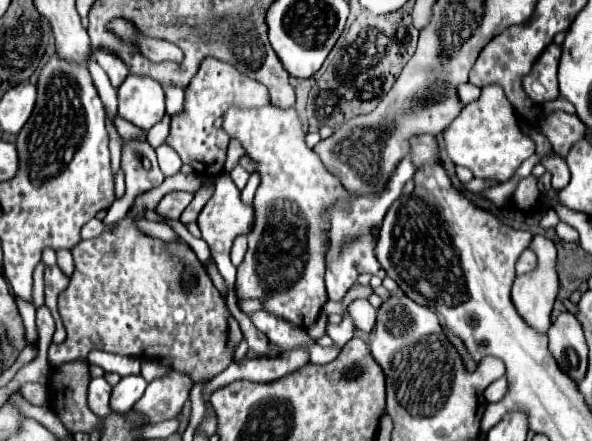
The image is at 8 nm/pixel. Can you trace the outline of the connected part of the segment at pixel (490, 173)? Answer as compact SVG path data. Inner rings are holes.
M491 84L481 90L481 97L463 107L463 111L443 131L445 151L455 165L467 167L473 177L505 183L519 165L535 153L535 145L525 137L517 125L517 117L511 103L499 85Z

